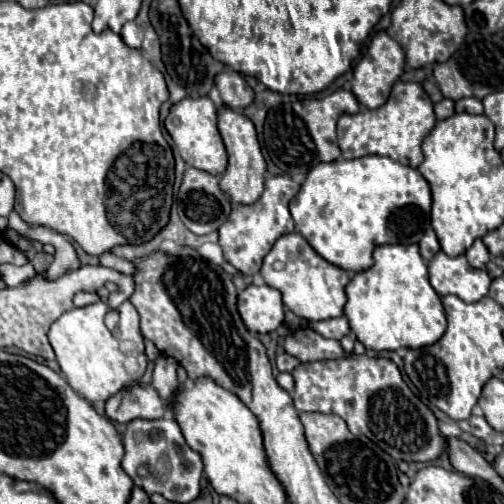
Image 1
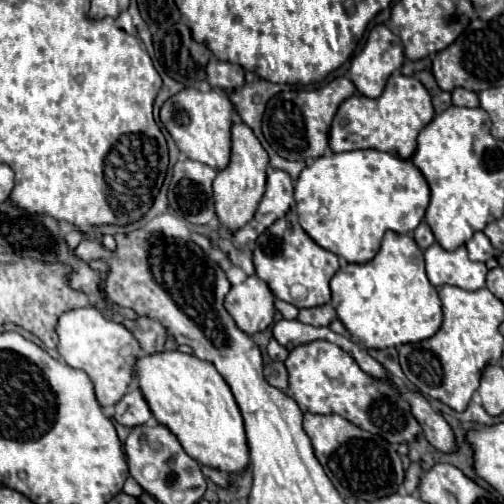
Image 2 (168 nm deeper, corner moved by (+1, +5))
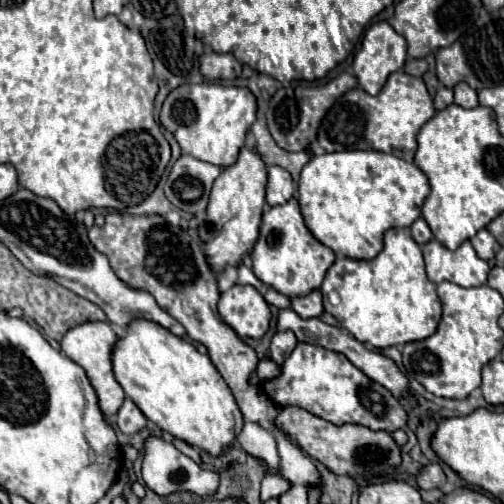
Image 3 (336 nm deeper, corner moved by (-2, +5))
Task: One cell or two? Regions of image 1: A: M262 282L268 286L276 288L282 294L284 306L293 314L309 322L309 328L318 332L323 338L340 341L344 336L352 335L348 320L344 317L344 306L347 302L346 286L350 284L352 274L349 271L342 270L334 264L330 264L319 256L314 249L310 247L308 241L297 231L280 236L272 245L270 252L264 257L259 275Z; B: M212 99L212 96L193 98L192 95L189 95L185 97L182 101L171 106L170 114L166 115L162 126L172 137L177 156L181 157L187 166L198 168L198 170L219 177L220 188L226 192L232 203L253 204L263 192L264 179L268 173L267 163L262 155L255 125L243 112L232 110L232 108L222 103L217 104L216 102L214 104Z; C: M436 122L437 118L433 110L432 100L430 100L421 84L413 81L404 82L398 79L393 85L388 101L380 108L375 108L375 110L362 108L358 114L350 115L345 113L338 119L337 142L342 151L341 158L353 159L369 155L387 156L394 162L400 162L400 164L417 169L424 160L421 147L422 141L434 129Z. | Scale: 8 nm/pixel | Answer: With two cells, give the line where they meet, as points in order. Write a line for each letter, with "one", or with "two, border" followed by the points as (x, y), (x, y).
A: two, border (343, 316), (334, 316), (309, 323)
B: two, border (218, 104), (216, 107), (216, 126), (227, 155), (227, 164), (220, 177)
C: one

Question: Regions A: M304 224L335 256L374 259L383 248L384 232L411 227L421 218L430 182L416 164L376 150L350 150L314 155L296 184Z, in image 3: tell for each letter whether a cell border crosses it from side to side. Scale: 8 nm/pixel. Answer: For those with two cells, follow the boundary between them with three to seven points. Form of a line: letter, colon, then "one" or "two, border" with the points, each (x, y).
A: one

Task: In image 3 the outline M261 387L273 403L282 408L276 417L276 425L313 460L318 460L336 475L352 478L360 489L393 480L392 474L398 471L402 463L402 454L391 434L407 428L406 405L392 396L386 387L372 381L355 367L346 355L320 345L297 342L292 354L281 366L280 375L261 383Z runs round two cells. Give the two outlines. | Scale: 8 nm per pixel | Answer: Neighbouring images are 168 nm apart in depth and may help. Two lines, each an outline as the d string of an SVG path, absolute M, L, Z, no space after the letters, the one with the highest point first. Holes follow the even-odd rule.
M297 342L292 354L281 366L280 375L261 383L261 387L280 408L301 407L334 425L363 425L372 431L386 431L391 434L398 429L407 428L406 405L392 396L386 387L372 381L355 367L346 355L320 345Z
M296 406L283 407L276 417L276 425L298 443L309 457L318 460L336 475L352 478L360 489L390 482L393 480L392 474L398 471L402 463L401 449L391 433L386 431L372 431L363 425L348 423L334 425Z

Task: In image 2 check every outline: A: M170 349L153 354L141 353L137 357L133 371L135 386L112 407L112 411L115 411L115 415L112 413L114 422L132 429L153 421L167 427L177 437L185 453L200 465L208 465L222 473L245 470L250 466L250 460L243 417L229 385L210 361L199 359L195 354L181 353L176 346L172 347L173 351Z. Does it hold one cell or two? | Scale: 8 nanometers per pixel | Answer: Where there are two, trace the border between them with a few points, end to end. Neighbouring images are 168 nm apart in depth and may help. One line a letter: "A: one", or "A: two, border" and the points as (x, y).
A: two, border (135, 385), (139, 387), (153, 420)

